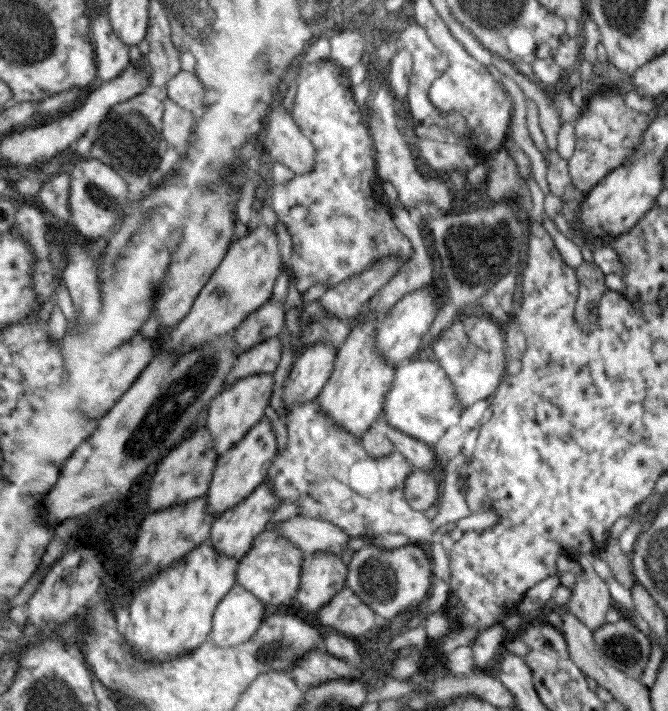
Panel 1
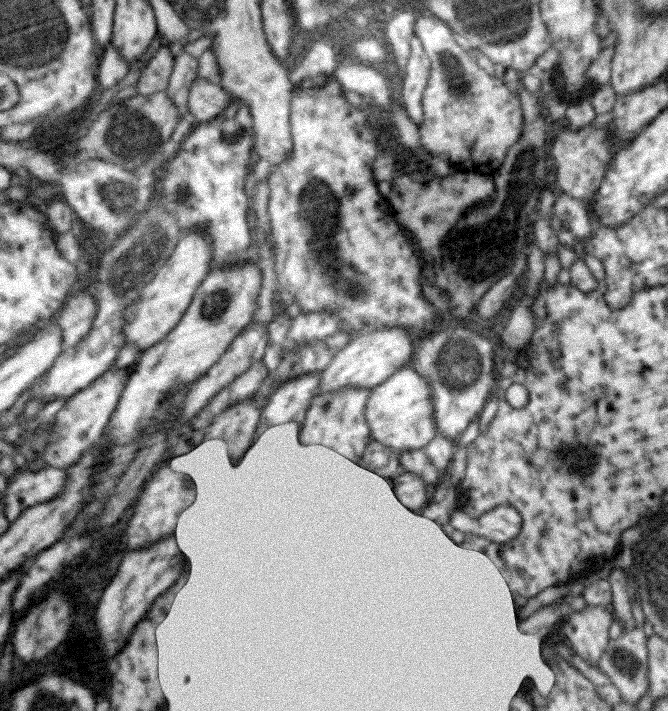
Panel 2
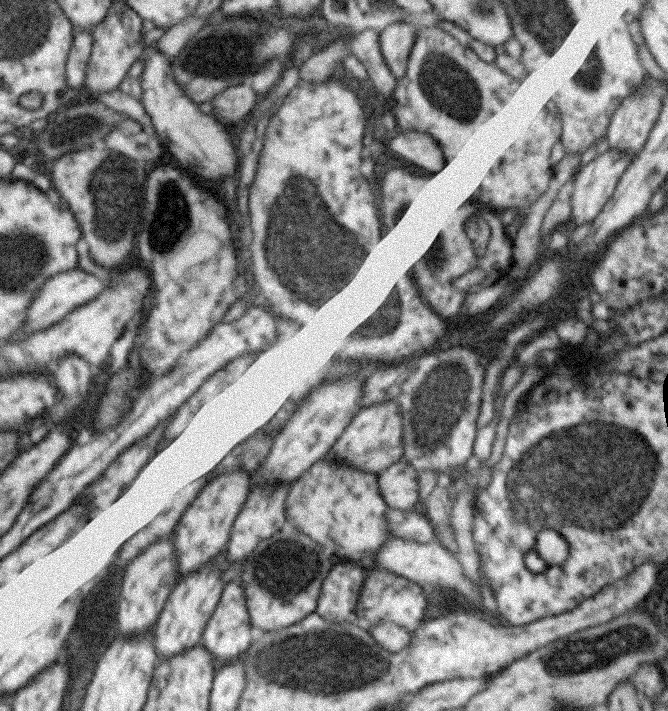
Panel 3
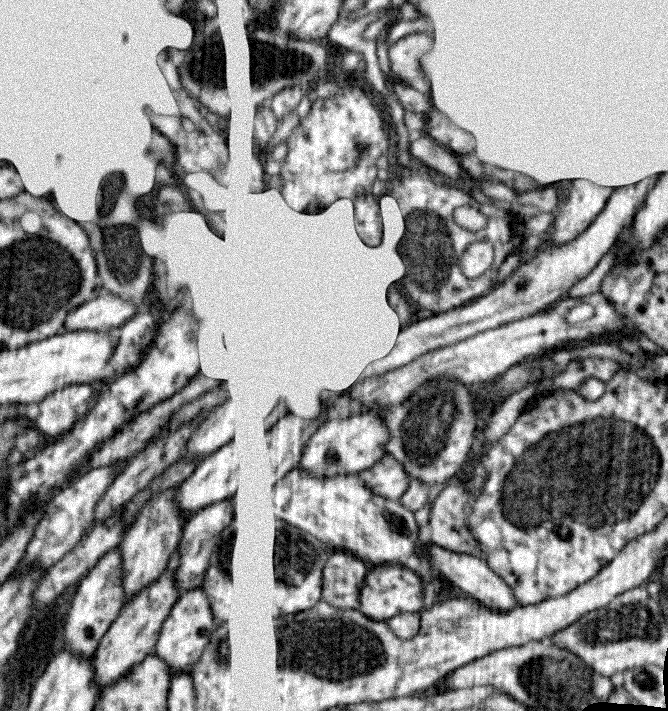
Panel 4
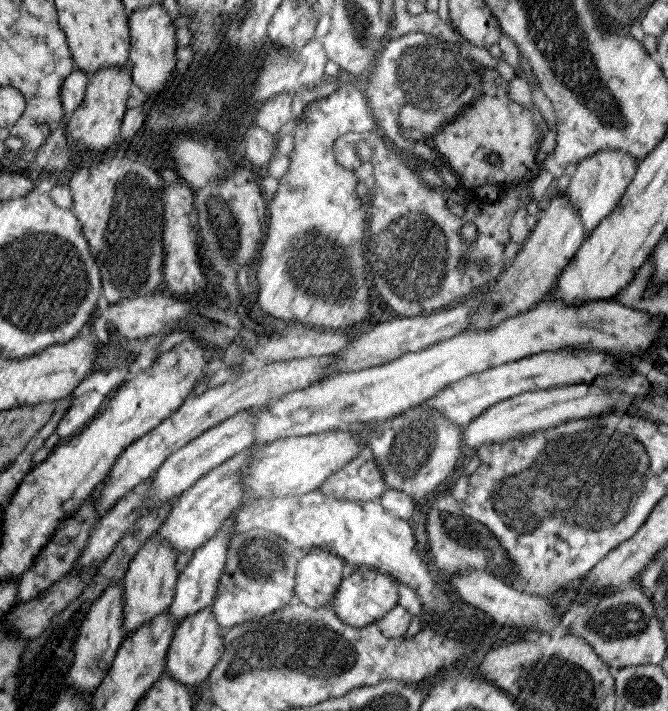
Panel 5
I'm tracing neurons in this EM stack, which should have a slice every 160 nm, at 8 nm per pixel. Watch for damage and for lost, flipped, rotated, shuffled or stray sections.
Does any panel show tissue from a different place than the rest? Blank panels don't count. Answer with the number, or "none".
none

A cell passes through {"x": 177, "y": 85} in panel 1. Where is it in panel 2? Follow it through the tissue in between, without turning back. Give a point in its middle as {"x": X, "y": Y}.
{"x": 207, "y": 100}

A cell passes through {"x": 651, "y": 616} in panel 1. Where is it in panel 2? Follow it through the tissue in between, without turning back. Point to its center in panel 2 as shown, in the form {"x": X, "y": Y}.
{"x": 667, "y": 671}

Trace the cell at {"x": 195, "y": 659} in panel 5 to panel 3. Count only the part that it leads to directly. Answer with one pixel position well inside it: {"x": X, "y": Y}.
{"x": 229, "y": 634}

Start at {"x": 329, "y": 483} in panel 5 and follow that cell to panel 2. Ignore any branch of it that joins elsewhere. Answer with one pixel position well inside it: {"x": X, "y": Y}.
{"x": 409, "y": 490}

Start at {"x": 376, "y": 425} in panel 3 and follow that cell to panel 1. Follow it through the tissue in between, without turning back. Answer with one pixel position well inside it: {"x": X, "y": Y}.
{"x": 422, "y": 402}

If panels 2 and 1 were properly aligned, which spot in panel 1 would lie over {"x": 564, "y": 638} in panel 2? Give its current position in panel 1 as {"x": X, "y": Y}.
{"x": 567, "y": 632}

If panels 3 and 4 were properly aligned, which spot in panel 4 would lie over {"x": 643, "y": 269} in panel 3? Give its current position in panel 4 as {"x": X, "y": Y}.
{"x": 652, "y": 262}

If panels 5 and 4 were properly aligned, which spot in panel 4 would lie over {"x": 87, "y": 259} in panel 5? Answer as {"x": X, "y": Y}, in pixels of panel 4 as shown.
{"x": 81, "y": 259}

